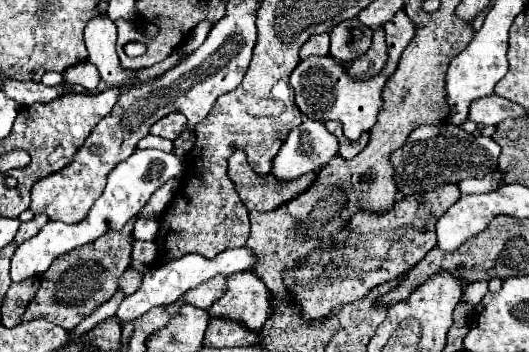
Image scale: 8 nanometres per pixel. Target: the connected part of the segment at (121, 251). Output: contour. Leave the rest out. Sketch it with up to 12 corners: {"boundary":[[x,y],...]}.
{"boundary":[[130,220],[58,256],[22,322],[76,328],[118,290]]}

